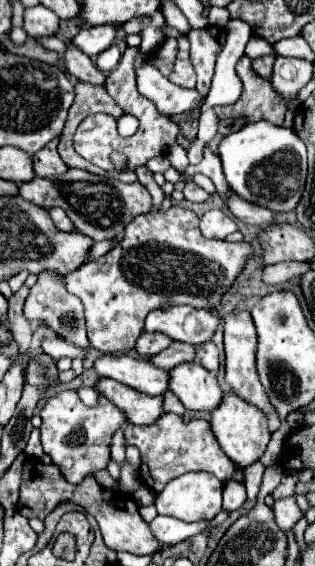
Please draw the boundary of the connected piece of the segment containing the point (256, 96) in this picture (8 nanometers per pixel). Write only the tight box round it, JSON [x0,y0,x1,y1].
[215,56,287,126]

